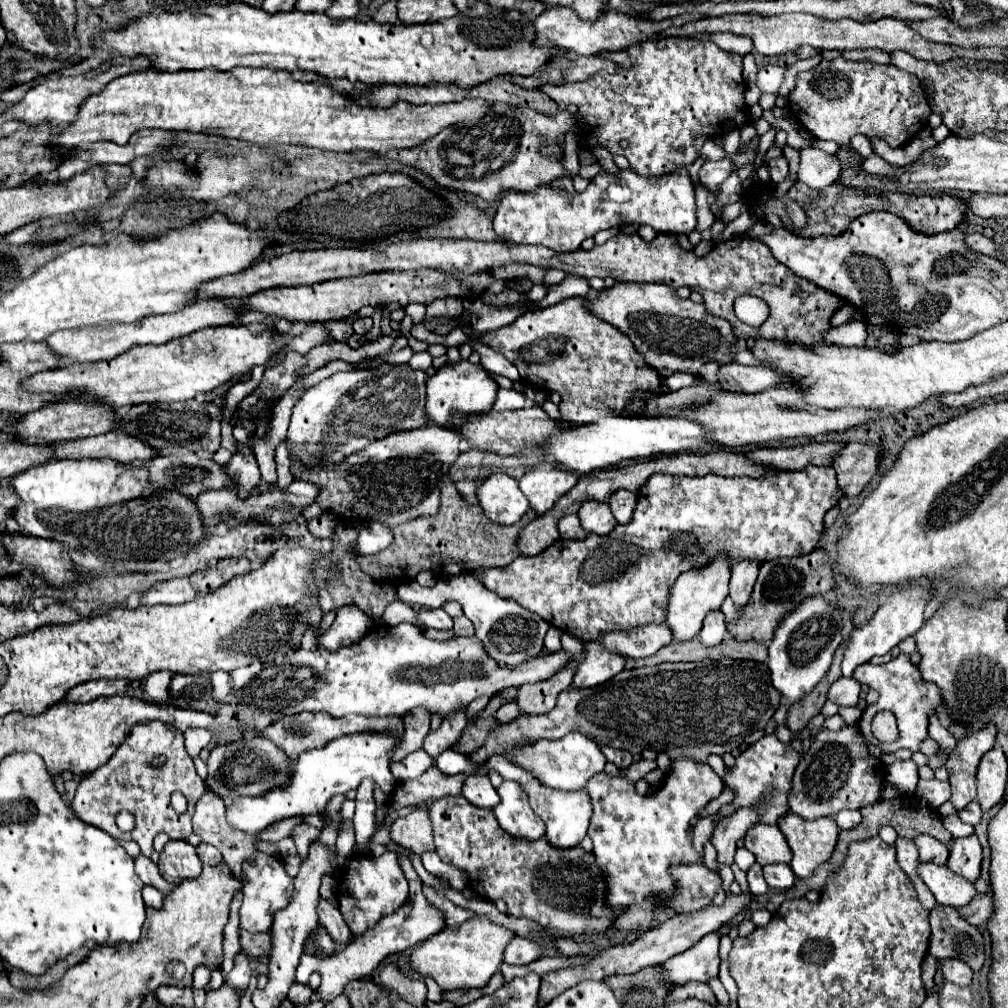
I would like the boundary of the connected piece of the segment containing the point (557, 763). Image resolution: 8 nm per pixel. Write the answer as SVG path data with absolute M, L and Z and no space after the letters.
M572 732L560 740L538 740L534 746L516 746L512 748L506 758L510 762L520 764L522 768L528 768L534 772L534 776L550 786L550 788L560 788L560 790L580 790L586 786L586 782L596 776L598 772L604 770L606 758L600 752L598 744L588 740L586 736L580 736L578 732Z

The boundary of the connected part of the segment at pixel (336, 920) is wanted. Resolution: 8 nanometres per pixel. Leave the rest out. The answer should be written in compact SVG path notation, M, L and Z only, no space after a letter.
M322 900L318 902L318 922L328 928L332 940L336 940L336 944L348 944L348 938L352 938L350 928L346 926L340 910L338 910L338 902L336 900Z

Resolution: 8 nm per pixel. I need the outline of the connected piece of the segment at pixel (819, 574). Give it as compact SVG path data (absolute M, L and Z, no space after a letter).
M816 548L814 552L798 558L774 558L762 564L754 592L750 596L750 602L742 608L740 618L736 618L732 624L728 624L728 632L734 640L746 642L764 642L772 638L772 632L776 630L778 622L788 614L796 604L800 604L810 594L824 594L830 592L836 586L834 572L828 560L828 552L822 548Z

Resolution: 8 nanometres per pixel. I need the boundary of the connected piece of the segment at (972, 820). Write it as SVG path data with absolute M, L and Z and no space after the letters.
M974 800L974 802L970 802L966 808L962 808L960 812L960 818L964 820L964 822L968 822L968 824L972 824L972 826L976 826L978 822L980 822L980 818L982 818L982 810L980 810L980 804Z

